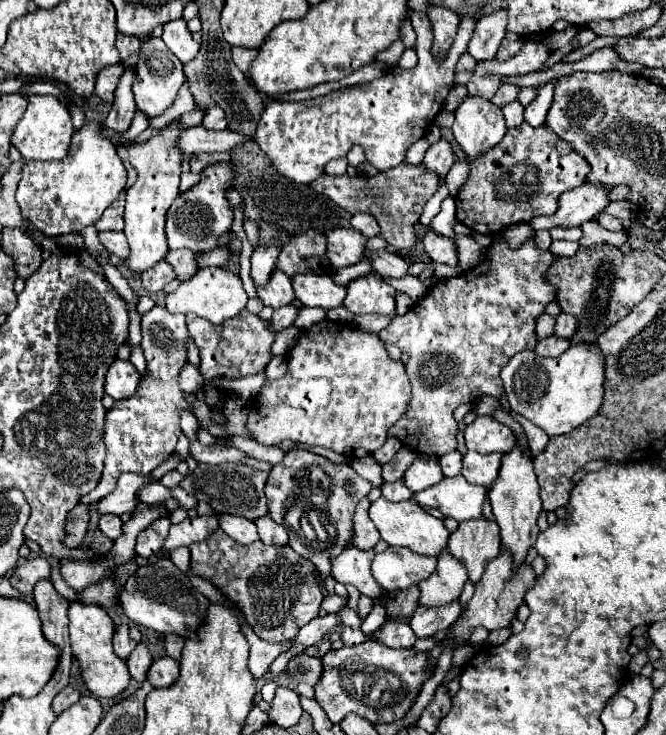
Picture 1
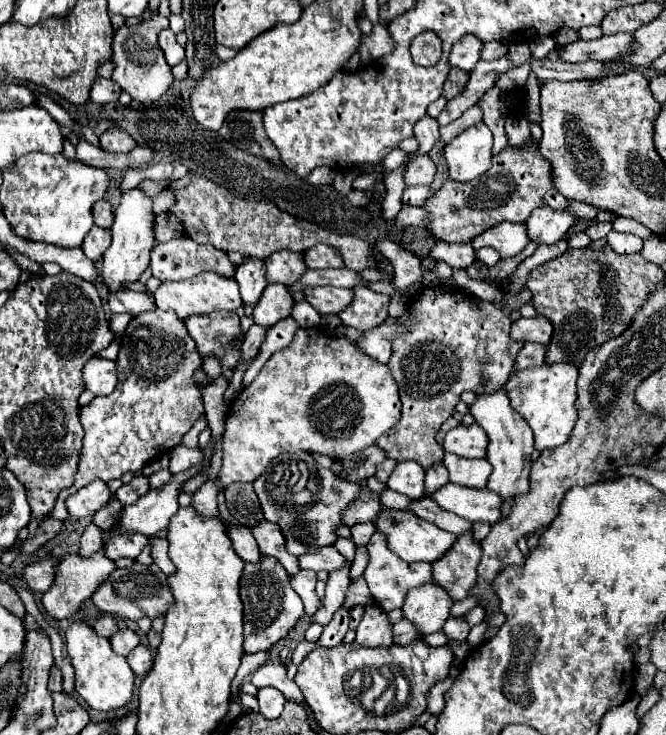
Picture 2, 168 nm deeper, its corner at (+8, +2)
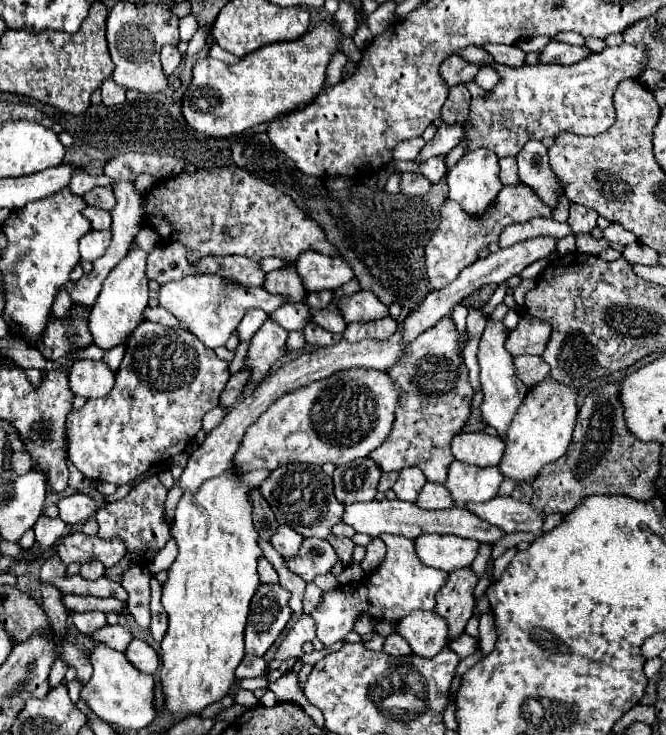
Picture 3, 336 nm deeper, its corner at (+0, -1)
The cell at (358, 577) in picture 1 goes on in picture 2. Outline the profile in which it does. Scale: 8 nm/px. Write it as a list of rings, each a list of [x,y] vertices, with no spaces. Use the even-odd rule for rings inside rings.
[[[323,547],[323,549],[317,549],[313,553],[307,553],[299,559],[299,565],[301,569],[313,569],[313,571],[337,571],[345,565],[351,565],[351,561],[347,561],[335,547]]]

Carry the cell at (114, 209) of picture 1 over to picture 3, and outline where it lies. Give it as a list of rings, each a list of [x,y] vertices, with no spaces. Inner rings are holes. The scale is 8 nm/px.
[[[87,206],[85,208],[85,218],[91,222],[93,230],[109,230],[111,228],[111,214],[107,210]]]

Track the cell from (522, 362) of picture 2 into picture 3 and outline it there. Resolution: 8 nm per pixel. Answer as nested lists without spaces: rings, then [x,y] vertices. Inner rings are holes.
[[[517,356],[515,358],[515,370],[517,370],[517,378],[527,384],[529,388],[533,388],[537,382],[545,380],[549,376],[549,366],[545,364],[545,360],[541,356]]]

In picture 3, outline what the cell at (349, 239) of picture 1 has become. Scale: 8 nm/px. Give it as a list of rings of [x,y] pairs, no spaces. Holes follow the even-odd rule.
[[[313,250],[301,252],[301,256],[295,260],[295,270],[307,294],[319,290],[337,290],[353,280],[353,270],[341,258],[323,256]]]

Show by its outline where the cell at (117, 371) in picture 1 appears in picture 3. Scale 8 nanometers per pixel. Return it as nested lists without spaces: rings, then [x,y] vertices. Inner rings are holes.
[[[79,360],[69,370],[69,388],[75,396],[103,398],[115,384],[115,374],[103,360]]]

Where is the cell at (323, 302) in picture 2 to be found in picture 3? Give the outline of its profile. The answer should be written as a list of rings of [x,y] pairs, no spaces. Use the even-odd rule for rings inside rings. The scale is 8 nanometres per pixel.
[[[357,292],[339,300],[339,310],[347,322],[373,322],[389,314],[389,308],[371,292]]]

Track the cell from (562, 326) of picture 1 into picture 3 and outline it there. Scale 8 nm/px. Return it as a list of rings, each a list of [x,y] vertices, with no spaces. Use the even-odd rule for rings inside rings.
[[[523,314],[519,320],[519,326],[513,332],[509,332],[505,350],[513,356],[543,354],[549,336],[551,336],[549,324],[545,324],[543,320],[537,320],[529,314]]]

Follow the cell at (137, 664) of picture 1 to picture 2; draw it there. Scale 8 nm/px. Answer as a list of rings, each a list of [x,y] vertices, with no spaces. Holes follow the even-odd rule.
[[[125,629],[125,631],[119,631],[117,635],[113,635],[111,639],[111,647],[113,647],[113,651],[117,653],[117,655],[123,655],[123,657],[127,657],[139,643],[141,643],[141,639],[139,639],[139,635],[135,633],[135,631],[131,631],[131,629]]]

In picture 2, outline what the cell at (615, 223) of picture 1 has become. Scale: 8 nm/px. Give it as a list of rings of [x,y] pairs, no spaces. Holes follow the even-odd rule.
[[[615,229],[609,231],[607,243],[609,243],[617,253],[625,253],[625,255],[639,253],[639,251],[643,249],[643,239],[639,239],[639,237],[635,237],[635,235],[629,235],[629,233],[619,233],[619,231],[615,231]]]

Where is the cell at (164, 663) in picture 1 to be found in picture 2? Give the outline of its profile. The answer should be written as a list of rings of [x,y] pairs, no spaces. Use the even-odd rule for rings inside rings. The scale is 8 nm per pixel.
[[[139,645],[137,649],[133,649],[133,653],[129,653],[127,663],[135,675],[145,675],[149,673],[149,669],[153,669],[153,653],[145,645]]]

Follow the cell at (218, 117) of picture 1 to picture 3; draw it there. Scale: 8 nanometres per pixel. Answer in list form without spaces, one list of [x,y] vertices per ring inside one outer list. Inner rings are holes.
[[[321,22],[299,40],[263,46],[231,66],[209,56],[197,58],[193,80],[181,102],[187,128],[213,138],[231,138],[289,110],[307,106],[325,84],[325,68],[337,52],[339,38],[341,32],[333,22]]]

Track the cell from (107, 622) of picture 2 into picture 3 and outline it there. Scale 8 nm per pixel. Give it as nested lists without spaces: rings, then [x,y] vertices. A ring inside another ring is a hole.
[[[75,612],[71,614],[73,618],[73,624],[75,628],[81,632],[81,634],[93,634],[93,630],[105,626],[105,614],[103,612]]]

